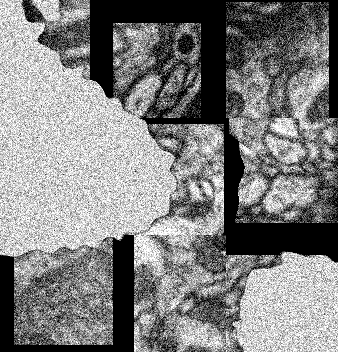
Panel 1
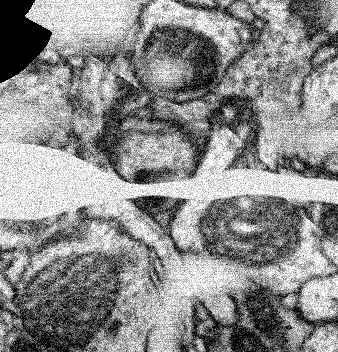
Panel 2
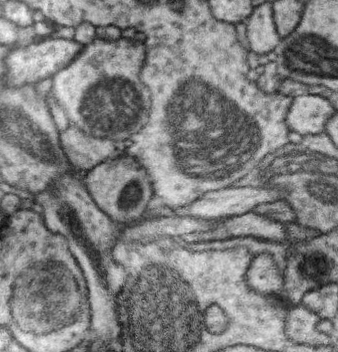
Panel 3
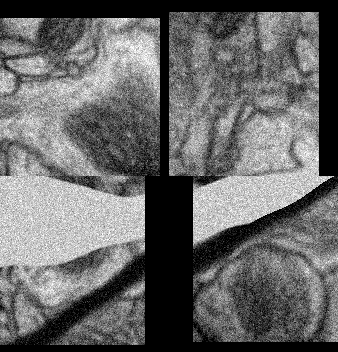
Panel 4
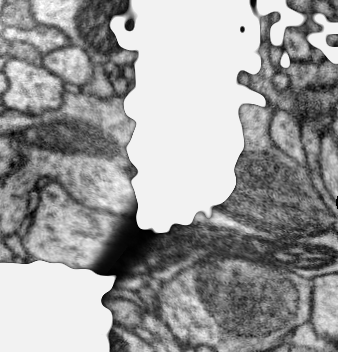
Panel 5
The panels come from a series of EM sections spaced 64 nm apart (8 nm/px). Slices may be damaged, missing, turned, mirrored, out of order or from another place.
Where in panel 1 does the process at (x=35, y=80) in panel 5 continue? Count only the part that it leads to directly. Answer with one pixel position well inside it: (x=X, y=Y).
(x=294, y=191)

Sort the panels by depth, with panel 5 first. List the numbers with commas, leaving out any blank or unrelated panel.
5, 4, 3, 2, 1

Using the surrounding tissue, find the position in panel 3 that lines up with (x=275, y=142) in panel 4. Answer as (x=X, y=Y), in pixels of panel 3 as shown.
(x=218, y=286)

